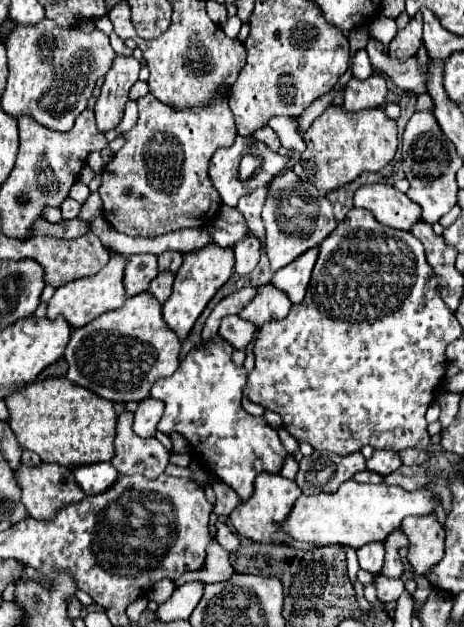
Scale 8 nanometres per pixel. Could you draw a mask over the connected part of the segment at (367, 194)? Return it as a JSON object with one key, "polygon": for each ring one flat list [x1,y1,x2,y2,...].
{"polygon":[[366,184,358,188,354,206,370,210,380,224,396,230,410,232,412,226,422,220,420,206,388,184]]}

